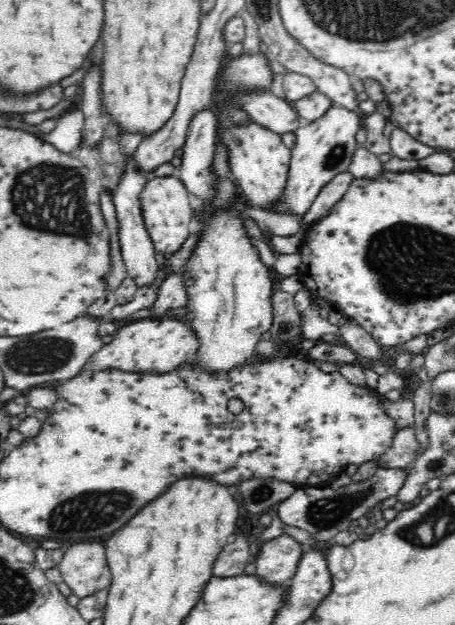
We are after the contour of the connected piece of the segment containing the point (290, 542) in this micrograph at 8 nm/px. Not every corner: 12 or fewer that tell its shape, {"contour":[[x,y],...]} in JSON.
{"contour":[[289,534],[253,558],[256,576],[288,583],[304,553]]}

